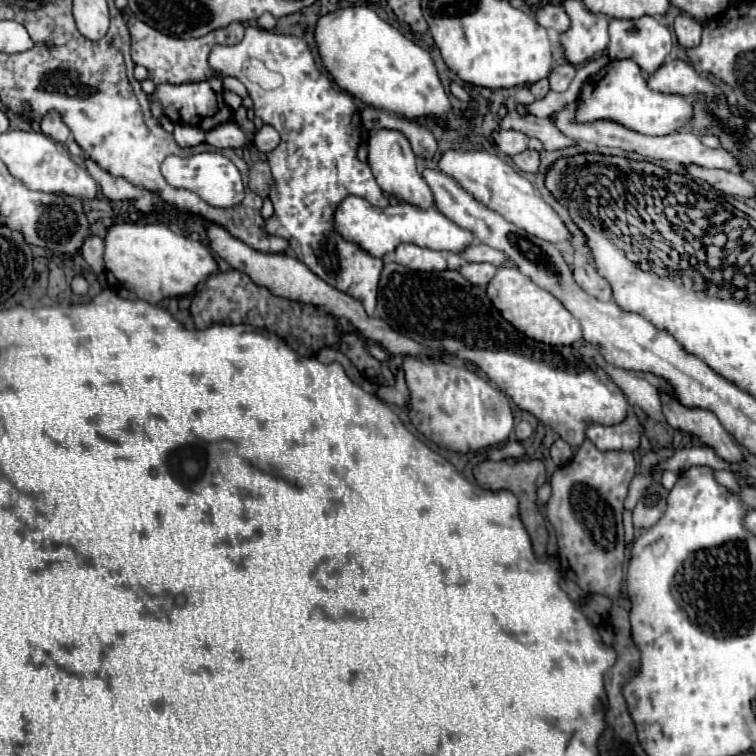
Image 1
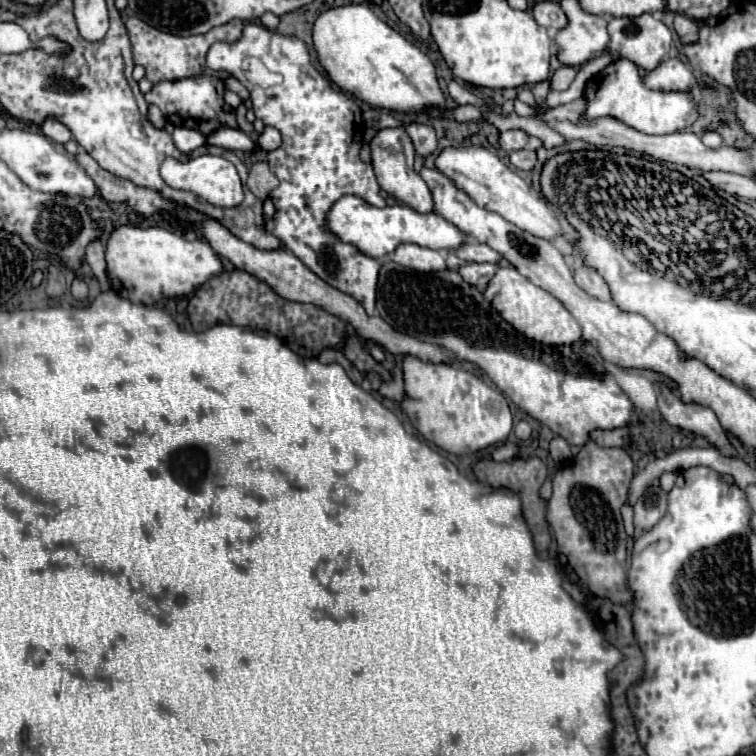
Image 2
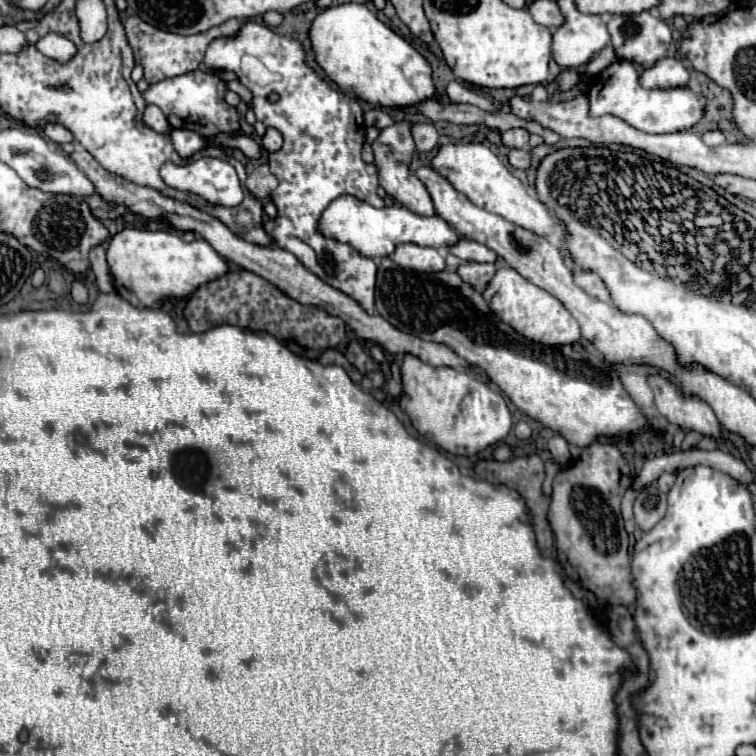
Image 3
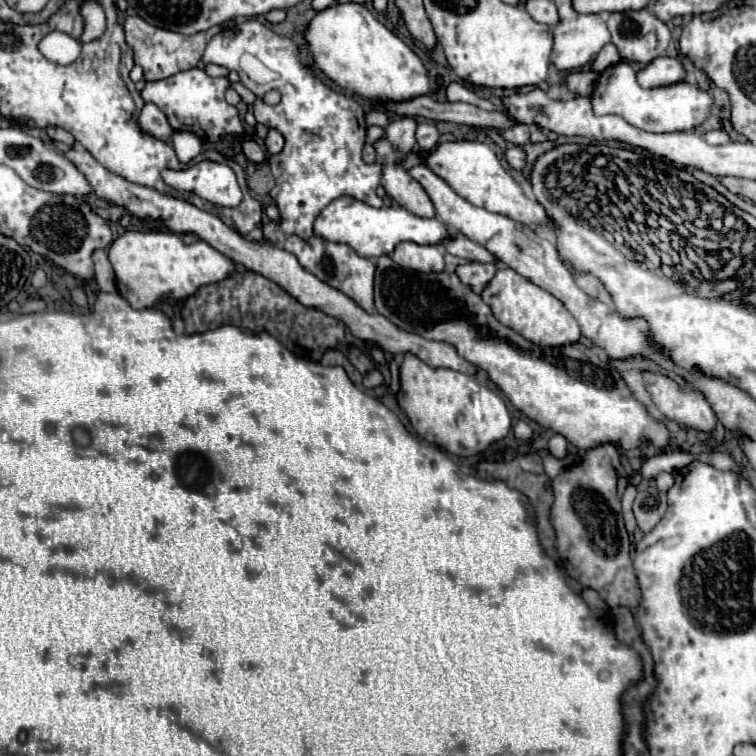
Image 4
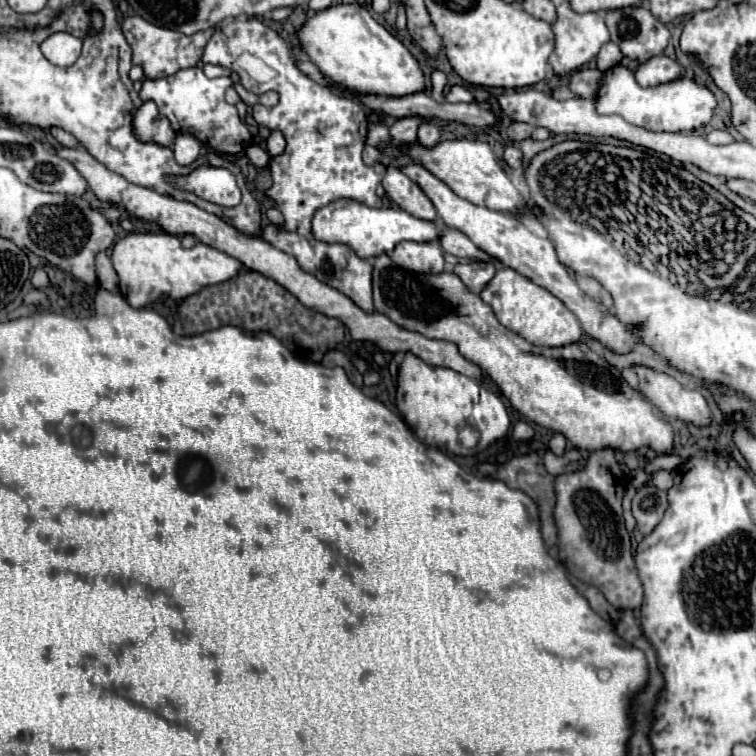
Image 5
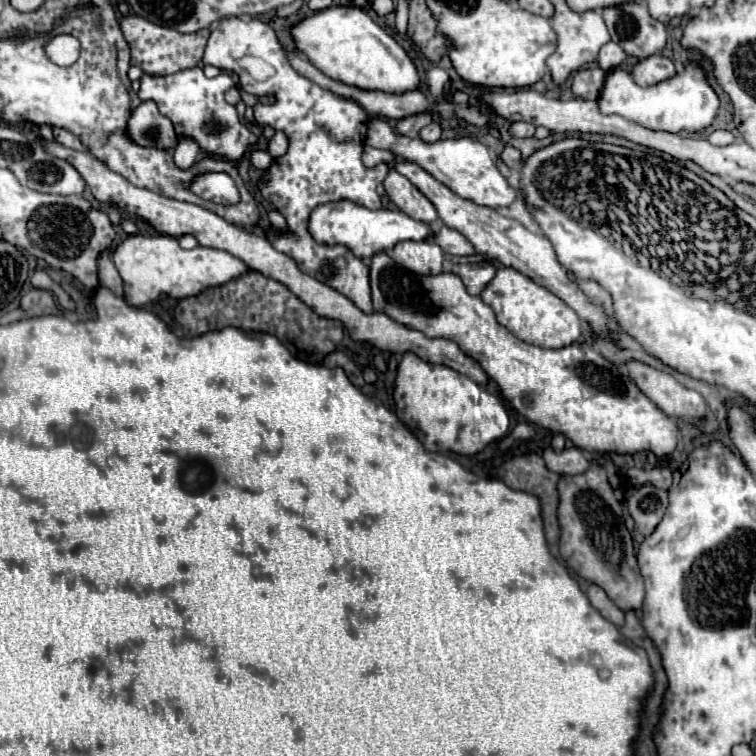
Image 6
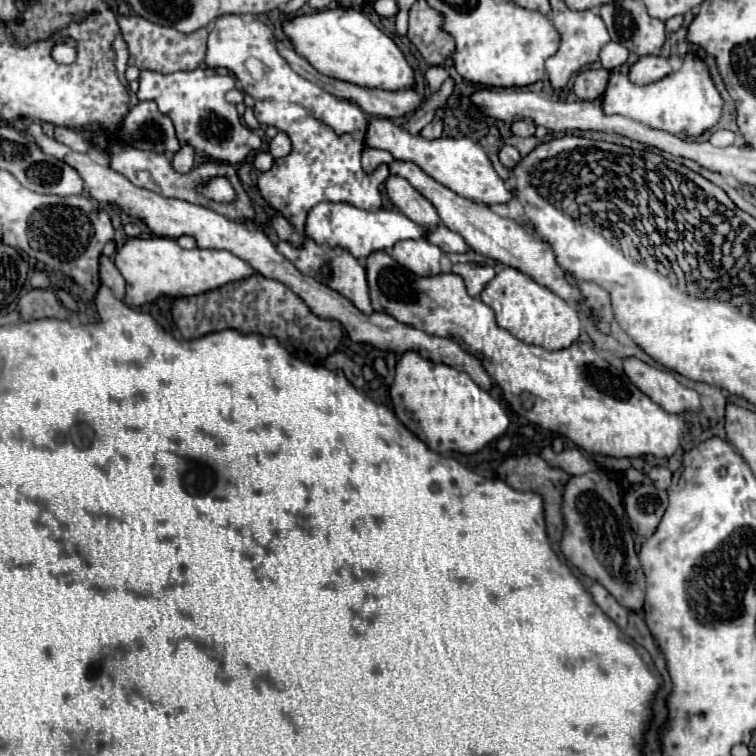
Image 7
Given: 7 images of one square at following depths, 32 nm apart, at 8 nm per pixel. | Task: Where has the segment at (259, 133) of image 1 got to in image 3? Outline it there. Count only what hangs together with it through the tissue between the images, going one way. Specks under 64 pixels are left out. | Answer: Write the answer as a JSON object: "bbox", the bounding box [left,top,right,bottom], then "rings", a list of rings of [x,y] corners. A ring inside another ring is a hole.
{"bbox":[262,128,282,152],"rings":[[[266,128],[266,134],[262,136],[262,148],[268,152],[276,152],[282,146],[282,134],[276,128]]]}

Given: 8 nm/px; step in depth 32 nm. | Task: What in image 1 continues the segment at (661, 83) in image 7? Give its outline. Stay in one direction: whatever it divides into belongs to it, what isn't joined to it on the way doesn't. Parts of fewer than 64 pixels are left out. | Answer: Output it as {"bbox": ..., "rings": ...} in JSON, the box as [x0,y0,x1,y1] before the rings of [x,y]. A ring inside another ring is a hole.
{"bbox":[576,60,692,136],"rings":[[[610,60],[598,74],[590,76],[578,98],[580,106],[576,110],[576,124],[590,124],[596,120],[612,120],[634,132],[648,136],[666,136],[680,130],[692,118],[692,106],[684,96],[672,96],[654,92],[648,88],[642,70],[632,60]]]}

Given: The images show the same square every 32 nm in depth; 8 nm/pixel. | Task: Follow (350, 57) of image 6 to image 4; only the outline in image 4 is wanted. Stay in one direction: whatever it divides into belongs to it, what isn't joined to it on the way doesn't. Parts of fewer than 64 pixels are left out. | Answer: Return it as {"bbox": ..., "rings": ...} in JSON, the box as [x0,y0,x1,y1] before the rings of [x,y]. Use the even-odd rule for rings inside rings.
{"bbox":[306,4,432,104],"rings":[[[338,4],[318,12],[308,24],[306,40],[316,66],[344,92],[380,104],[406,102],[432,92],[428,68],[418,54],[380,24],[362,4]]]}

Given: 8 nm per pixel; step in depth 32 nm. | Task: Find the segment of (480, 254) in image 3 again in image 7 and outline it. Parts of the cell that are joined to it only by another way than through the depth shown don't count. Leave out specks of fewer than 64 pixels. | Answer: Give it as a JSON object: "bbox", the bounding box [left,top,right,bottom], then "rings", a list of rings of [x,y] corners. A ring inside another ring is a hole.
{"bbox":[428,224,472,254],"rings":[[[440,224],[436,230],[428,232],[428,240],[446,254],[464,254],[464,252],[472,250],[458,232],[448,230],[444,224]]]}

